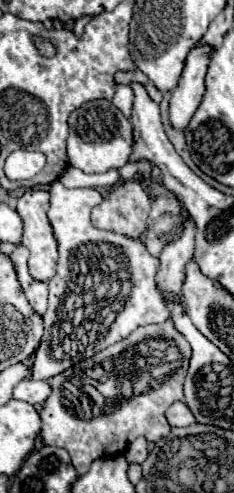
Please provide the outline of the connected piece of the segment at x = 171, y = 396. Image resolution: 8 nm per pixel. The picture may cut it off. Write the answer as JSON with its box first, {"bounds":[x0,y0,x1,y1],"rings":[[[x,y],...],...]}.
{"bounds":[40,318,192,474],"rings":[[[168,318],[162,324],[148,324],[148,326],[140,326],[136,328],[128,338],[108,346],[106,350],[94,354],[88,362],[82,362],[82,366],[94,366],[96,362],[104,362],[104,358],[116,358],[116,354],[122,354],[126,348],[132,348],[136,342],[144,342],[148,338],[166,338],[166,340],[174,340],[182,352],[182,362],[180,368],[168,378],[164,380],[164,384],[160,384],[160,388],[148,389],[144,394],[136,394],[131,398],[124,399],[114,410],[110,416],[100,416],[100,418],[79,418],[67,411],[62,403],[63,384],[67,380],[65,373],[58,374],[50,379],[52,388],[51,395],[44,402],[44,408],[40,410],[40,418],[42,418],[42,438],[48,446],[60,446],[66,448],[70,452],[72,464],[78,470],[78,474],[86,474],[90,464],[98,458],[104,456],[120,456],[126,452],[128,444],[138,438],[138,436],[146,436],[150,442],[158,442],[160,438],[168,436],[170,432],[170,424],[164,416],[166,408],[176,402],[183,400],[183,385],[188,370],[188,360],[192,356],[192,348],[188,346],[188,342],[184,342],[184,336],[176,330],[176,326],[172,326],[172,318]]]}

